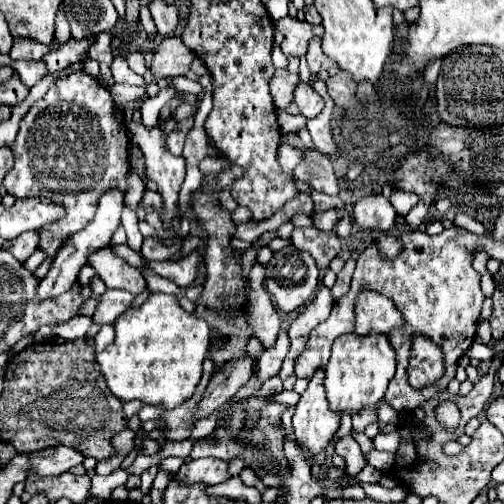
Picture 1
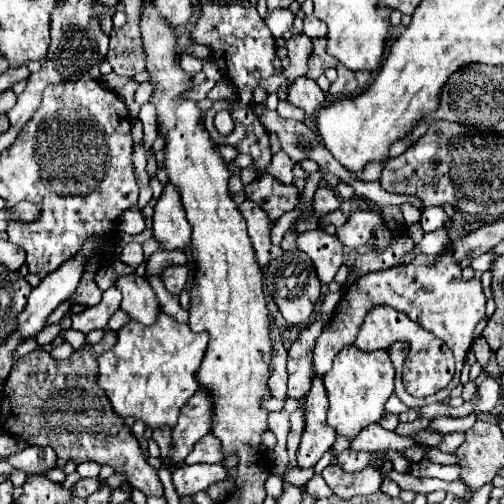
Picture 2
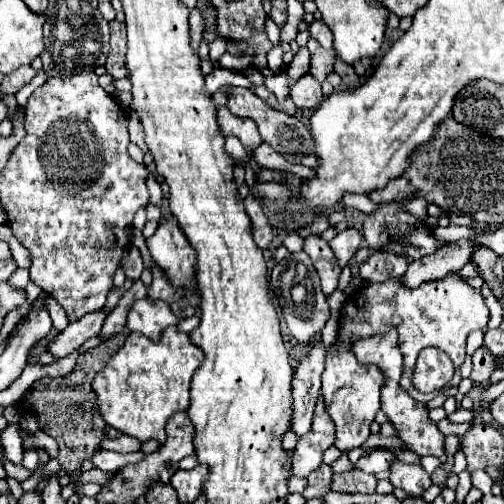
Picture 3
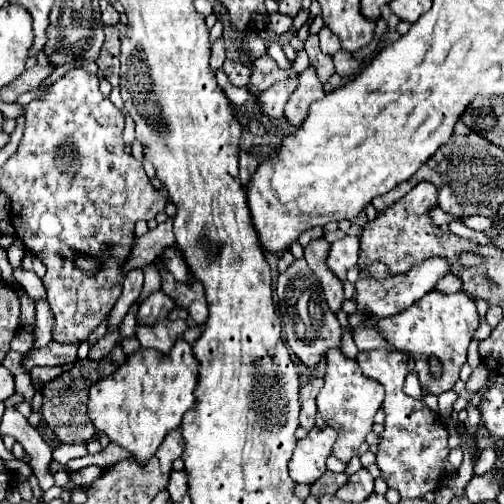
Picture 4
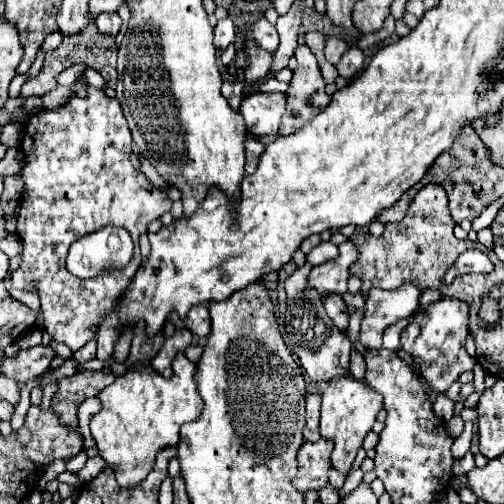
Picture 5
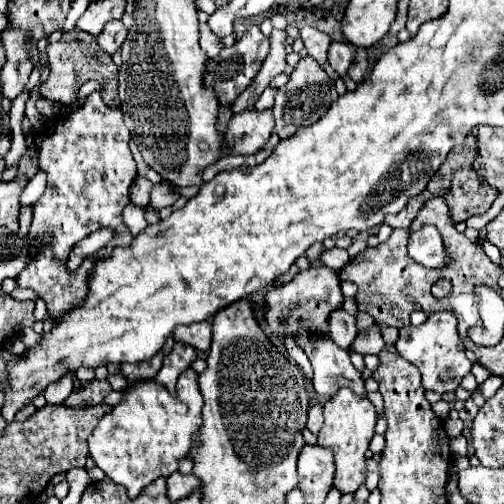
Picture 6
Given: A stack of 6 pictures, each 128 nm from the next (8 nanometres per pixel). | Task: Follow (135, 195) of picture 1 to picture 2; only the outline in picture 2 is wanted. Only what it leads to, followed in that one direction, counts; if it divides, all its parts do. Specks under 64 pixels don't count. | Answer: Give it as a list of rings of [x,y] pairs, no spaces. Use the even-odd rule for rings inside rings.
[[[130,208],[120,216],[118,230],[124,234],[130,234],[130,236],[140,234],[144,230],[144,216],[138,212],[138,208]]]

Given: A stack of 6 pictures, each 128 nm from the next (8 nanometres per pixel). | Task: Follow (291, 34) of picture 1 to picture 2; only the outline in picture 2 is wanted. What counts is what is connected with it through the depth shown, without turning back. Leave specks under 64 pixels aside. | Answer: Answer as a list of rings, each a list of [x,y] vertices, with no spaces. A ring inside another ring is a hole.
[[[304,33],[296,36],[296,38],[290,38],[290,40],[286,42],[290,66],[284,70],[284,78],[288,80],[288,86],[290,86],[296,78],[306,76],[306,72],[308,72],[308,58],[310,58],[310,54],[312,54],[313,50],[313,44],[310,44],[310,42],[312,43],[312,39]]]

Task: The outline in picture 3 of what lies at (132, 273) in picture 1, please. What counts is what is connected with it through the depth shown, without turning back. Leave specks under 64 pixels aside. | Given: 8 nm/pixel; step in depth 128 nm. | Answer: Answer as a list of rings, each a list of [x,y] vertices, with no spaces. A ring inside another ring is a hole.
[[[138,300],[128,314],[128,330],[140,332],[150,340],[160,340],[164,328],[176,326],[178,318],[162,300]]]

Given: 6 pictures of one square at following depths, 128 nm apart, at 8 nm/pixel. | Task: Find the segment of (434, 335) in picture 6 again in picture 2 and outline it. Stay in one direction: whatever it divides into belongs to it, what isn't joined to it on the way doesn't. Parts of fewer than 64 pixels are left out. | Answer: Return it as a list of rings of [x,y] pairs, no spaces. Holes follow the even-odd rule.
[[[444,252],[440,258],[436,256],[418,256],[414,262],[408,266],[392,268],[388,272],[372,272],[360,276],[350,290],[342,296],[340,300],[340,312],[336,308],[334,320],[328,330],[322,332],[322,336],[316,340],[316,350],[314,350],[314,368],[322,376],[332,368],[334,356],[339,353],[342,347],[354,344],[359,329],[364,321],[366,313],[375,305],[387,305],[390,308],[398,308],[404,312],[410,320],[420,324],[428,332],[436,332],[436,336],[446,342],[446,346],[454,352],[456,358],[456,376],[454,380],[438,394],[428,396],[424,400],[412,400],[412,396],[406,392],[402,384],[402,364],[404,364],[404,350],[398,354],[396,362],[396,396],[408,406],[408,408],[418,408],[426,406],[430,402],[444,400],[452,388],[458,386],[460,382],[460,370],[464,364],[464,358],[474,342],[474,328],[476,324],[484,318],[486,314],[486,298],[482,292],[480,280],[464,280],[462,278],[462,268],[456,264],[456,260]],[[436,262],[436,264],[430,264]]]

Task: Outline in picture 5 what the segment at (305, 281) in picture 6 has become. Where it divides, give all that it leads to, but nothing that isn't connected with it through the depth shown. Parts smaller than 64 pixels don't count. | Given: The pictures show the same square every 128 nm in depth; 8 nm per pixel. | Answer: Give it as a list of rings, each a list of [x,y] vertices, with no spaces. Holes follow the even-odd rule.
[[[346,240],[344,244],[340,244],[340,256],[336,260],[312,268],[308,276],[308,286],[316,288],[322,298],[328,294],[344,294],[346,280],[350,276],[348,268],[356,260],[358,260],[358,250],[350,240]]]

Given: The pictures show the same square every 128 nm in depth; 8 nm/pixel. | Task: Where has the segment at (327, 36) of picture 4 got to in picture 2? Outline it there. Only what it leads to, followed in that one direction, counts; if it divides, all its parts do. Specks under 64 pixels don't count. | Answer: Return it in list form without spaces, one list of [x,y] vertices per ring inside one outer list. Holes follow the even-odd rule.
[[[306,16],[304,34],[310,38],[326,38],[326,24],[322,24],[322,20],[318,20],[316,16]]]

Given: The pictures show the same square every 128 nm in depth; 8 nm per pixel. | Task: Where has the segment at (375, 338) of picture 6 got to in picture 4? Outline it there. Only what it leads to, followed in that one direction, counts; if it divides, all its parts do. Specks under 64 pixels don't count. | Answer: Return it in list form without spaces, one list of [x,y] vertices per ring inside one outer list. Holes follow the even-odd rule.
[[[428,258],[426,262],[414,266],[408,274],[400,274],[400,276],[392,276],[386,280],[374,280],[374,278],[366,278],[366,280],[358,280],[356,282],[356,290],[358,290],[358,308],[366,314],[366,316],[374,316],[374,318],[388,318],[388,316],[396,316],[400,312],[404,312],[404,308],[410,308],[416,300],[420,300],[424,294],[428,294],[434,284],[444,278],[448,274],[448,262],[444,258]]]

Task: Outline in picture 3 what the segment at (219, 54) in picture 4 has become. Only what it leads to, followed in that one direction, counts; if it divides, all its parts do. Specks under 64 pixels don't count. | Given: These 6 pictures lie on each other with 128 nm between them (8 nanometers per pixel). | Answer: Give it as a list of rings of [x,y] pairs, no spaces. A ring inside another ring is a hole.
[[[214,68],[210,74],[206,74],[206,90],[210,92],[216,92],[220,86],[224,84],[234,84],[234,86],[244,86],[244,88],[251,89],[251,82],[248,78],[240,76],[240,74],[234,74],[232,70],[226,70],[226,68]]]

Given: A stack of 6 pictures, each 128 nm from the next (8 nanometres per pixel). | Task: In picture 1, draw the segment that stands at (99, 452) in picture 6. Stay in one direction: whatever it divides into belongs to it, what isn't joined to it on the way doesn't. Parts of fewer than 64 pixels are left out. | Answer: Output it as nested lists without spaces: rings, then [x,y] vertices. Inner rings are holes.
[[[152,292],[142,306],[128,308],[114,326],[114,342],[96,354],[96,362],[118,400],[140,400],[172,410],[194,394],[210,344],[210,328],[204,320],[184,312],[174,296]]]

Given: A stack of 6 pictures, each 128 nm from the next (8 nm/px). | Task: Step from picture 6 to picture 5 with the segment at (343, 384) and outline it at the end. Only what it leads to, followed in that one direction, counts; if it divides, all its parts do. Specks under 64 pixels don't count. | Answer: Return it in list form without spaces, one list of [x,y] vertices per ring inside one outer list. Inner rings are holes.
[[[308,264],[296,268],[296,272],[286,280],[286,336],[288,346],[300,358],[306,374],[314,382],[330,382],[340,376],[350,376],[350,350],[352,344],[346,334],[342,334],[332,320],[328,318],[322,298],[316,296],[316,290],[308,288]]]

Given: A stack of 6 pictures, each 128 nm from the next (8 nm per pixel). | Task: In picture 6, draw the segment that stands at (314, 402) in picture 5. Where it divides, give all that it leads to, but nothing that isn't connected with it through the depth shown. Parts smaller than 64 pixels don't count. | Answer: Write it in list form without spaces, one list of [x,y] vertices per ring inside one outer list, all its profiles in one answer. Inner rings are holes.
[[[320,406],[310,408],[310,412],[308,412],[308,430],[310,430],[312,434],[318,434],[318,430],[322,428],[322,422],[324,422],[322,408],[320,408]]]

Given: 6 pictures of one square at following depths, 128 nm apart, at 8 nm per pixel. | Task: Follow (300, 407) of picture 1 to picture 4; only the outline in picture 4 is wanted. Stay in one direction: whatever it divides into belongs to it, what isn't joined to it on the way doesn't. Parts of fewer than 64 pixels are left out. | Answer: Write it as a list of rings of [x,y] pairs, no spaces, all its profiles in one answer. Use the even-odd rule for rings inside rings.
[[[318,416],[314,428],[304,440],[298,440],[292,462],[290,476],[296,484],[314,484],[326,472],[326,458],[332,454],[332,444],[336,442],[334,428],[326,426]]]

